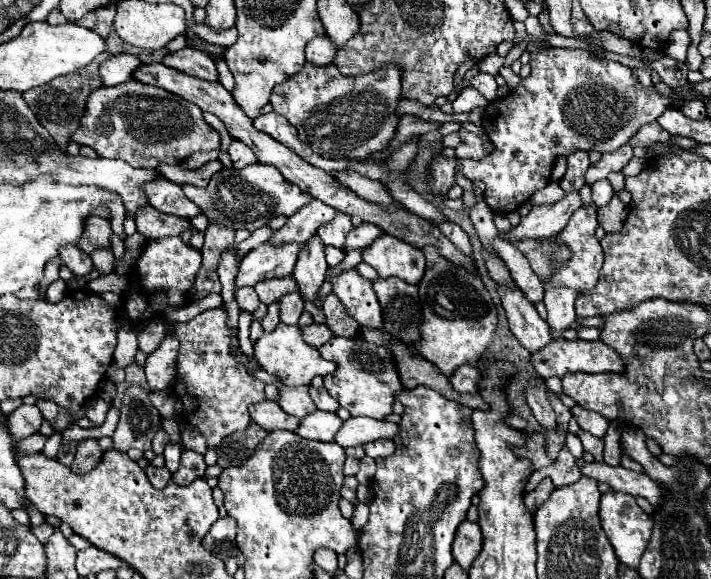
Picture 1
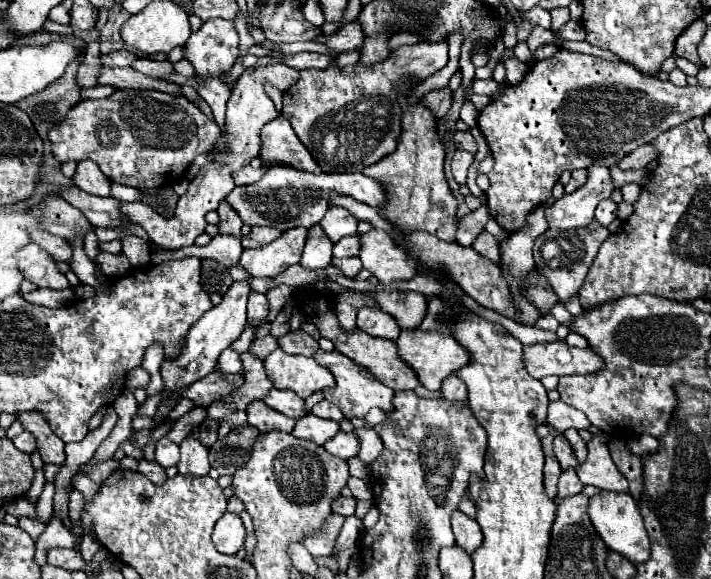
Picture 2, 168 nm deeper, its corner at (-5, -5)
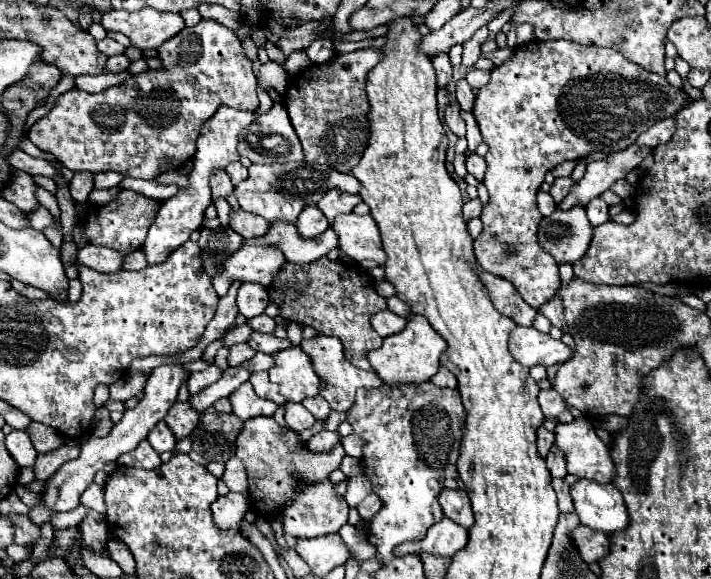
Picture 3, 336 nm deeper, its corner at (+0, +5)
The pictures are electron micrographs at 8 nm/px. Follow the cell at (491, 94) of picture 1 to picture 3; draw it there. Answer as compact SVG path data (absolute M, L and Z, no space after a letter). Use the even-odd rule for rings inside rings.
M473 69L473 71L467 73L465 79L467 79L467 83L469 83L473 89L479 89L479 87L487 85L487 81L489 81L489 71L477 71L477 69Z

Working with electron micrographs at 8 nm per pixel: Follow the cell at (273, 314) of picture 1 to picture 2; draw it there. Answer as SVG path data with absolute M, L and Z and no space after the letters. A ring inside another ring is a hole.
M266 335L264 339L254 339L252 341L252 345L250 345L250 349L248 349L248 353L250 355L254 355L256 359L260 359L260 361L264 361L278 345L276 345L276 337L272 337L272 335Z

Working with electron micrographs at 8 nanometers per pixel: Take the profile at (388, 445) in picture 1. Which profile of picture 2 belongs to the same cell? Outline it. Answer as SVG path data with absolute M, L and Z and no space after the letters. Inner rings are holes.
M358 427L356 429L356 437L360 439L360 451L358 451L358 457L364 461L364 463L372 463L378 453L382 451L382 441L380 437L376 435L374 429L364 429L364 427Z

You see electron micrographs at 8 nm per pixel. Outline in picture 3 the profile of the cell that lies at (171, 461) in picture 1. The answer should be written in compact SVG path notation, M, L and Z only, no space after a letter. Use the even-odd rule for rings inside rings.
M159 421L155 425L155 429L151 429L147 441L151 443L151 447L157 451L157 453L165 453L165 451L171 451L175 447L175 437L173 433L167 429L167 423L165 421Z

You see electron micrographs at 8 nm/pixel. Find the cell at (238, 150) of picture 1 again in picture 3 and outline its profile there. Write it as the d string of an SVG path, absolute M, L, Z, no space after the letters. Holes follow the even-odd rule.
M235 161L235 163L231 163L231 165L227 165L227 175L231 177L231 181L233 181L233 185L237 185L239 181L245 181L247 177L249 177L249 171L247 171L247 167L245 165L241 165L239 161Z

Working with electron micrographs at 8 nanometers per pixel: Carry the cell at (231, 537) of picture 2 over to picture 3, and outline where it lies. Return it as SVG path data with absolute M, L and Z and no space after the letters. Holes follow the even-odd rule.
M229 493L225 497L217 497L217 501L211 505L213 521L219 531L241 531L241 523L247 509L249 509L247 495L241 493Z

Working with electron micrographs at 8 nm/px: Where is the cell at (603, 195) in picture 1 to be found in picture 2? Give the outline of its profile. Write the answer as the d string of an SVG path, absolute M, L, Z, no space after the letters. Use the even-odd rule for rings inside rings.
M604 199L598 207L596 207L596 221L602 227L608 227L612 221L616 219L616 203L612 199Z

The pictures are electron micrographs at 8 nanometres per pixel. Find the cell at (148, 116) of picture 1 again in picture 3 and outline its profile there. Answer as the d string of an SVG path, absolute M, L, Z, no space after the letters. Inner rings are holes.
M201 19L195 27L185 27L181 33L171 37L159 47L159 59L165 71L145 71L137 77L127 79L121 85L109 87L101 93L87 93L71 89L57 97L47 117L31 125L27 137L39 149L53 153L71 171L105 173L117 171L139 179L155 179L165 171L177 171L187 159L195 155L195 141L201 125L215 115L221 103L239 109L257 109L257 77L253 75L251 61L241 49L241 41L235 31L213 19Z

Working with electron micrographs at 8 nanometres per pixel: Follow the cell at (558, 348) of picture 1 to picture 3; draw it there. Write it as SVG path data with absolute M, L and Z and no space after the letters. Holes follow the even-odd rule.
M515 327L509 337L509 351L515 361L525 367L557 365L573 357L573 349L561 339L553 339L535 327Z

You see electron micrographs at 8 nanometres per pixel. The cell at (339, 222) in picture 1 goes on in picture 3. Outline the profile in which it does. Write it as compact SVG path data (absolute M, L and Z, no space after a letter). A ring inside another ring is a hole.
M331 189L331 191L327 191L327 193L323 195L323 199L317 203L317 207L323 211L323 215L327 217L327 221L333 223L337 215L341 215L341 213L351 213L357 203L361 203L361 197L359 197L359 195L339 193L339 191Z

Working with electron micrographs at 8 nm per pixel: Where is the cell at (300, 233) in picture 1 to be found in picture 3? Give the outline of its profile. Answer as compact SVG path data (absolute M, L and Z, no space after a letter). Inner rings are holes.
M243 245L227 259L223 273L211 278L212 285L219 297L227 295L227 289L235 279L269 287L283 263L287 263L285 255L275 245Z

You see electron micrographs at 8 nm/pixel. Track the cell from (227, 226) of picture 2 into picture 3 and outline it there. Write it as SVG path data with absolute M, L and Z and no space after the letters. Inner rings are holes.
M219 173L219 177L215 177L215 181L211 181L211 189L213 189L213 201L217 201L219 197L227 199L233 193L233 183L227 177L227 173Z

